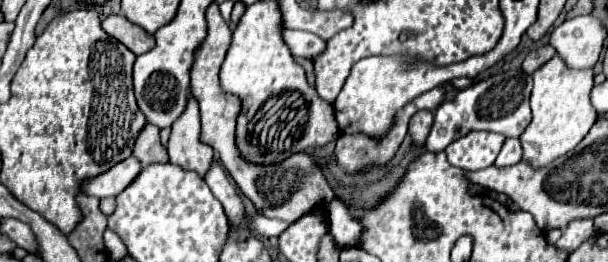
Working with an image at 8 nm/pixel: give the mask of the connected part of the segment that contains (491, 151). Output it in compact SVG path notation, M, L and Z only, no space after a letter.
M476 130L454 140L446 148L446 156L452 166L464 168L464 170L482 170L494 164L502 148L502 142L504 142L502 134Z

